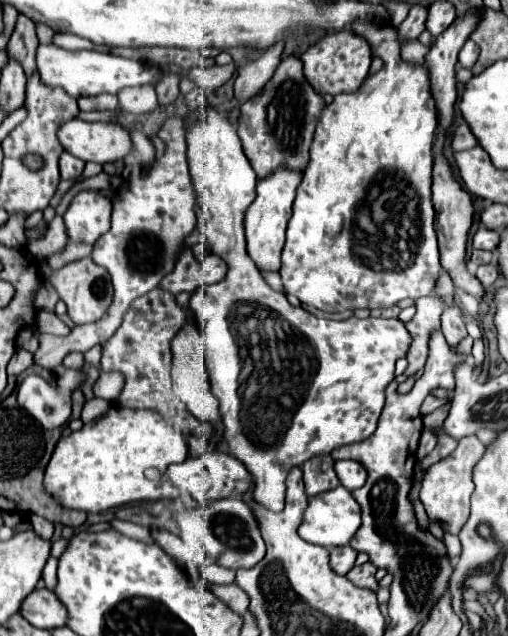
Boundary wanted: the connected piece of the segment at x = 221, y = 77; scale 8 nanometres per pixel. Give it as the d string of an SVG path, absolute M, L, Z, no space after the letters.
M229 63L225 67L219 67L219 65L213 65L213 67L207 67L207 69L201 69L201 67L195 67L191 71L187 71L189 75L193 75L195 83L201 87L201 89L217 89L221 85L225 85L233 75L235 75L235 65Z

